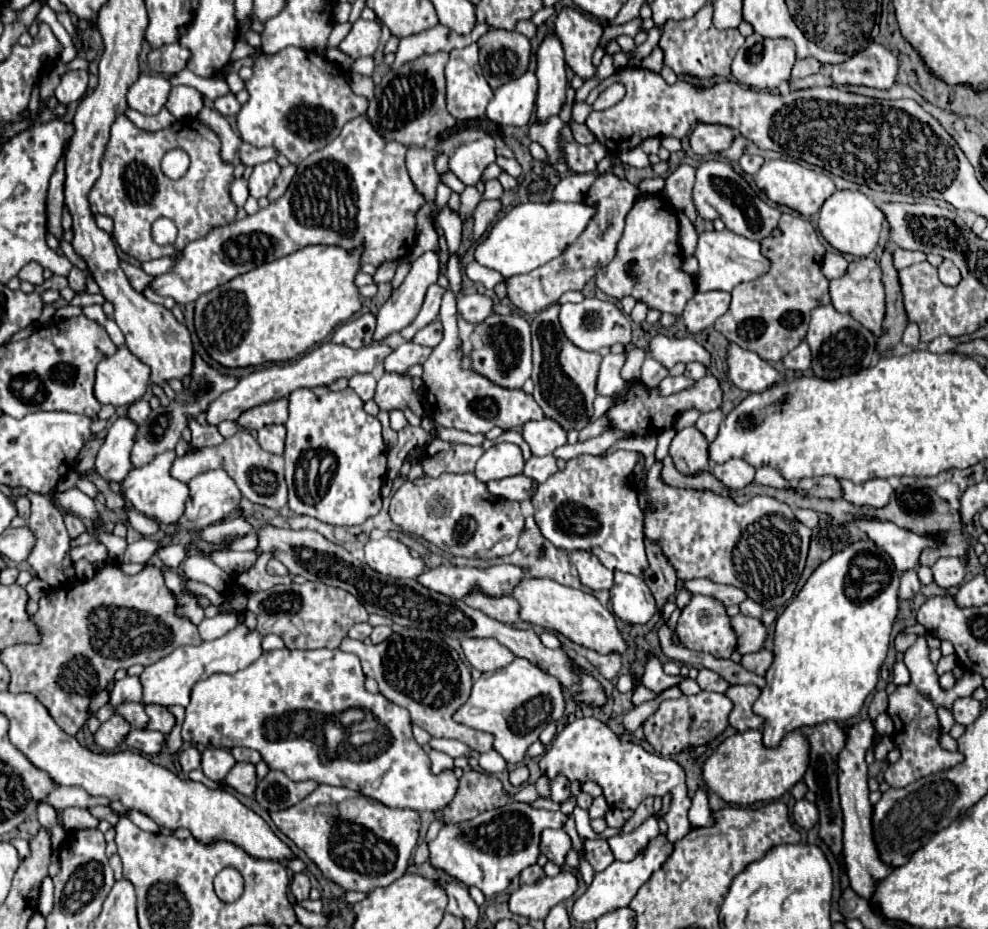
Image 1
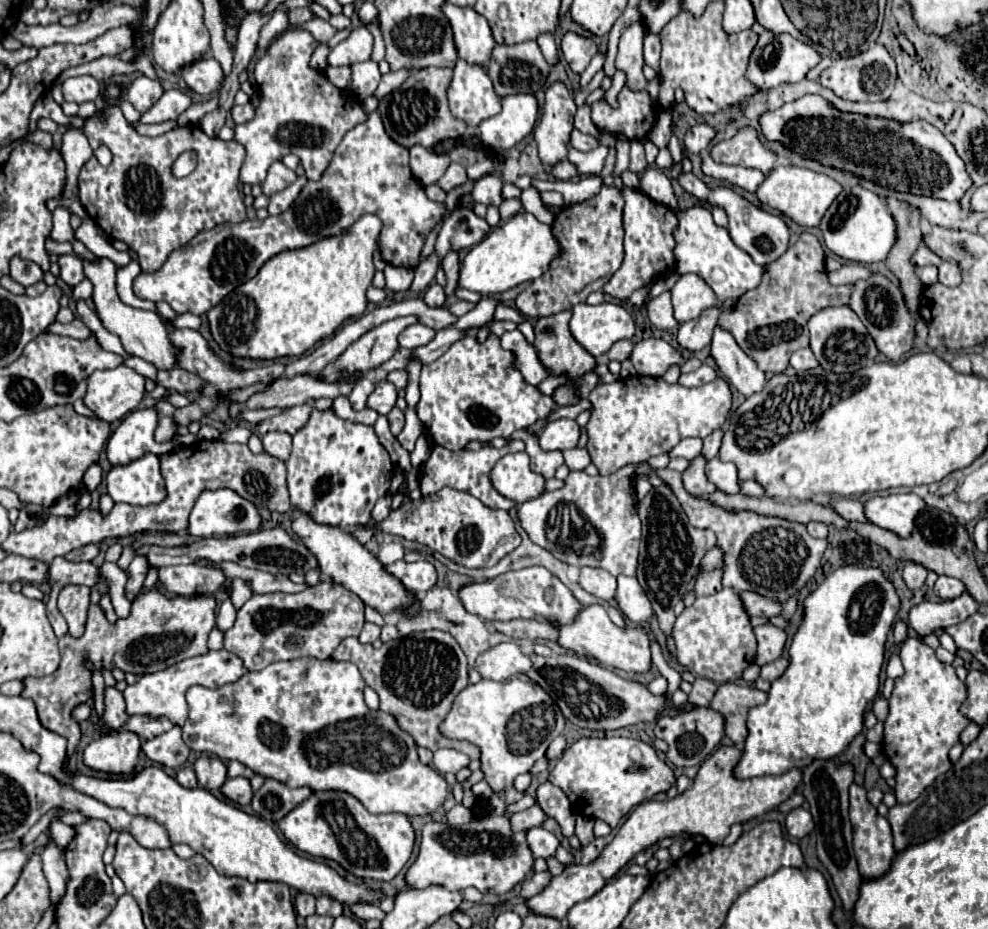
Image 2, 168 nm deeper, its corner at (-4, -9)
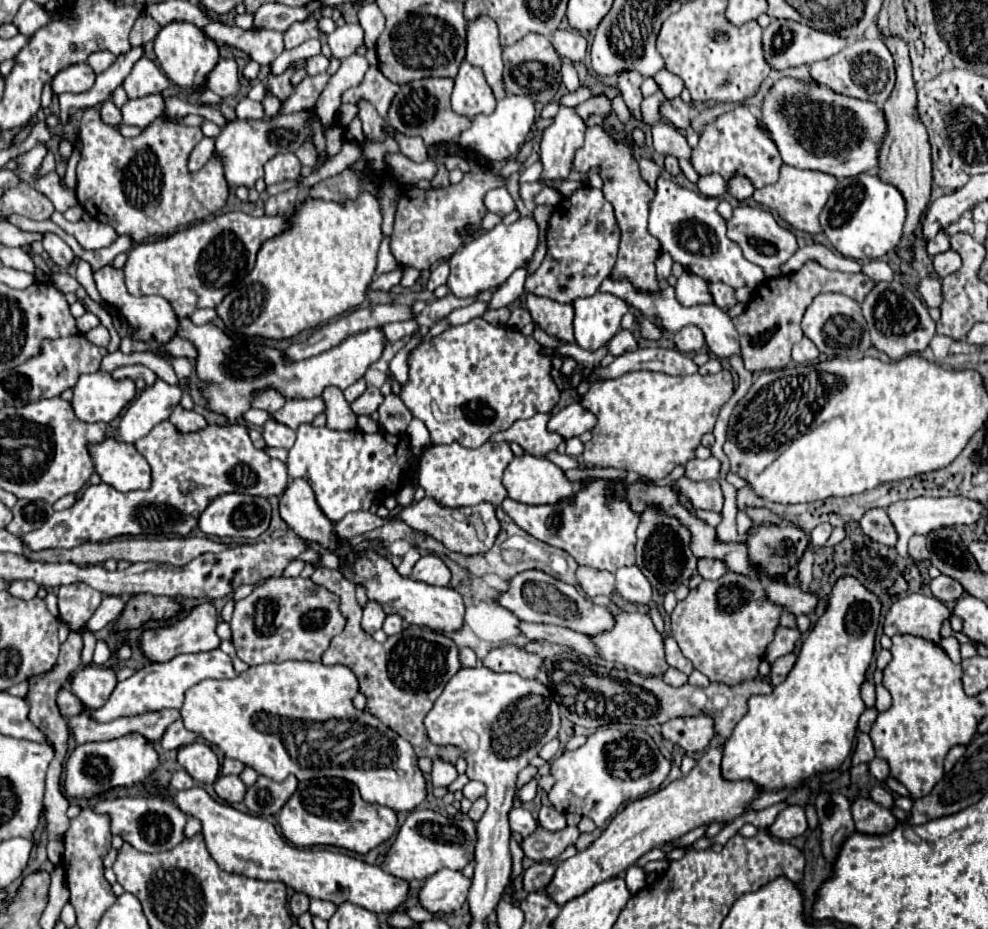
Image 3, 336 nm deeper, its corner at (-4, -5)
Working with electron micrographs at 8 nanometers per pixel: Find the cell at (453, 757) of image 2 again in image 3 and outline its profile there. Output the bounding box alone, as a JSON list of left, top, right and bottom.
[432,757,458,787]

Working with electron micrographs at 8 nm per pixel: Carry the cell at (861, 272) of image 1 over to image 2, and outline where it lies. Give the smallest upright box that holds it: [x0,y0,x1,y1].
[848,275,916,363]

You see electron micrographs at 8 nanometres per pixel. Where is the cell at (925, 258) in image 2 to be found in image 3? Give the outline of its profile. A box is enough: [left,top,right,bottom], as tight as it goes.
[926,231,950,257]

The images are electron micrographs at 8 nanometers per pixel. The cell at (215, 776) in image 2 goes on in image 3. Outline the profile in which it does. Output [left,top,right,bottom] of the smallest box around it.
[178,743,220,783]

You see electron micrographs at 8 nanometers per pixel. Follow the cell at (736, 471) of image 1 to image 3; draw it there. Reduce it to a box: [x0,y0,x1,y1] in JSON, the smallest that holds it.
[686,457,720,481]

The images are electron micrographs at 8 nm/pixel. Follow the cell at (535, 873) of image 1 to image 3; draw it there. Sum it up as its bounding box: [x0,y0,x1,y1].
[524,863,556,891]

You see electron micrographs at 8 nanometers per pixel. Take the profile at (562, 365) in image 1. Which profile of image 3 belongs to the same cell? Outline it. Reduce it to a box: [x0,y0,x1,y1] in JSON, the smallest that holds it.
[528,295,574,343]

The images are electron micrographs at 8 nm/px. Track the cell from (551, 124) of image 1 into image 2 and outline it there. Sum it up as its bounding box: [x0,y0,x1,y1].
[568,145,608,175]

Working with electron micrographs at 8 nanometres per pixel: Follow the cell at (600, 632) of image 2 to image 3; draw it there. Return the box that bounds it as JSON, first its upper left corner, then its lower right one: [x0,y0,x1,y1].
[590,611,668,675]

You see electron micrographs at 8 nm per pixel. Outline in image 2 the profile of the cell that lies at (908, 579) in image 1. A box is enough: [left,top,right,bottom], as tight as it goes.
[904,561,926,589]

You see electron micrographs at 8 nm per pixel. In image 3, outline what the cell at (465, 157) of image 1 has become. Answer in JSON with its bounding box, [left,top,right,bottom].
[484,187,516,217]

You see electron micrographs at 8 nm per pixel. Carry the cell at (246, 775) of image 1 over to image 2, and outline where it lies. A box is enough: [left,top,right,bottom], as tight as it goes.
[220,777,252,805]

